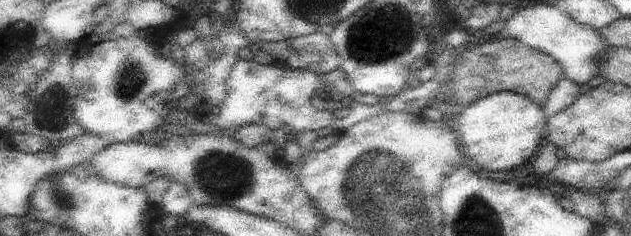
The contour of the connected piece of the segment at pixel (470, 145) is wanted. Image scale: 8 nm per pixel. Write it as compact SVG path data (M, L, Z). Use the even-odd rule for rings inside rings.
M513 91L487 95L471 103L453 123L459 135L459 145L467 159L473 159L487 171L507 171L523 165L545 143L547 117L531 97Z

